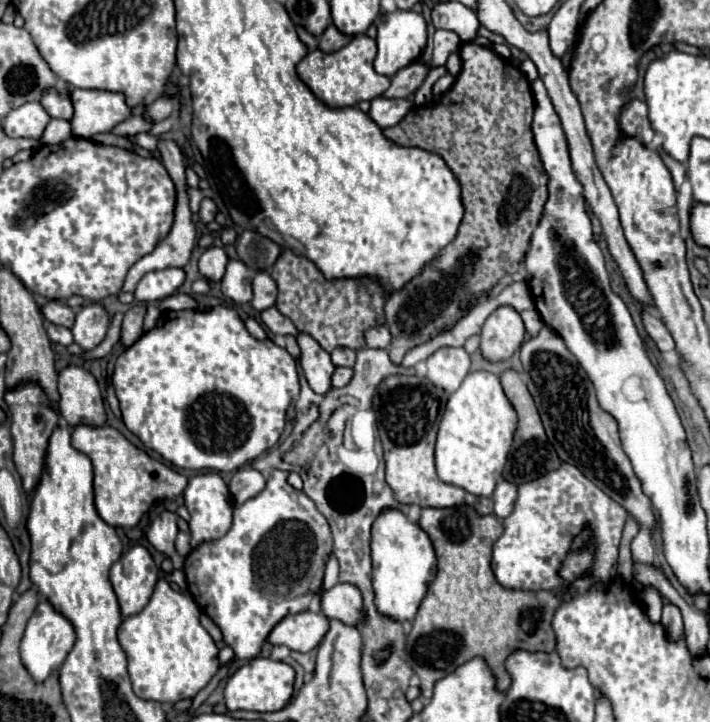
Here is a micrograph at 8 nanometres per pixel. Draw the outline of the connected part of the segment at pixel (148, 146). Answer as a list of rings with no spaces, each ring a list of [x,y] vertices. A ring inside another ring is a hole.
[[[135,134],[135,136],[129,136],[129,140],[149,152],[157,152],[157,138],[151,134]]]

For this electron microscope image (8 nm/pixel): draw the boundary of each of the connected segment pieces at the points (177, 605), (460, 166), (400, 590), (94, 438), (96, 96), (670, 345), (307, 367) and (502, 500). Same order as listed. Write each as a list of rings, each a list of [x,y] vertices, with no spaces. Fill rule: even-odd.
[[[159,578],[149,604],[135,616],[129,616],[119,626],[119,642],[129,660],[129,678],[133,682],[133,692],[143,700],[173,704],[183,698],[193,698],[201,688],[209,684],[213,674],[219,670],[219,650],[207,630],[199,624],[199,608],[191,596],[185,596],[169,586],[167,580]]]
[[[465,42],[461,44],[459,56],[463,60],[461,74],[457,76],[453,88],[441,96],[441,102],[435,100],[427,106],[413,108],[405,120],[383,130],[385,138],[397,146],[421,148],[441,156],[457,176],[461,186],[461,202],[465,208],[457,236],[429,264],[425,264],[415,278],[411,278],[401,290],[393,290],[387,296],[385,316],[393,334],[389,356],[395,364],[399,364],[411,348],[431,340],[439,332],[451,330],[465,316],[467,308],[475,306],[479,298],[489,294],[505,276],[519,270],[547,200],[547,174],[531,136],[535,100],[529,80],[517,66],[489,48]]]
[[[385,508],[385,512],[381,512],[381,516],[373,522],[371,552],[377,610],[399,622],[413,620],[429,584],[433,582],[433,576],[437,574],[437,556],[429,536],[425,536],[425,530],[417,522],[411,522],[403,512]]]
[[[81,424],[73,430],[71,444],[79,452],[87,454],[93,462],[95,506],[99,516],[111,526],[133,528],[155,504],[161,500],[175,500],[187,486],[187,478],[183,474],[151,458],[145,450],[133,446],[119,430],[111,426],[91,428]]]
[[[71,90],[69,98],[75,108],[71,120],[73,136],[91,138],[99,132],[109,132],[115,124],[129,118],[131,110],[125,104],[125,96],[105,90]]]
[[[643,310],[643,312],[641,312],[641,320],[643,320],[643,326],[645,326],[649,338],[657,344],[657,348],[659,348],[661,352],[669,352],[669,350],[675,348],[675,342],[673,342],[671,334],[669,334],[669,330],[665,328],[665,324],[663,324],[661,318],[655,318],[651,312]]]
[[[299,334],[297,342],[301,348],[299,364],[305,372],[305,378],[311,386],[311,390],[315,394],[327,394],[333,388],[331,376],[335,372],[331,356],[309,334]]]
[[[501,480],[499,486],[495,488],[495,494],[493,494],[497,518],[507,518],[511,514],[515,498],[517,498],[517,486],[509,484],[509,480]]]

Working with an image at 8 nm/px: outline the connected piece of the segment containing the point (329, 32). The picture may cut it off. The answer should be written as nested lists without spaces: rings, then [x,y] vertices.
[[[333,24],[323,32],[323,36],[319,38],[319,50],[323,52],[335,52],[335,50],[341,50],[353,36],[349,34],[343,34],[339,32]]]

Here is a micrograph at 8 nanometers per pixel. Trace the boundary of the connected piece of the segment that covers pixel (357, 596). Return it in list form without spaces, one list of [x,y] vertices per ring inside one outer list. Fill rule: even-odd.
[[[337,584],[329,592],[325,592],[321,610],[327,618],[341,620],[343,624],[359,626],[365,622],[365,612],[361,612],[363,600],[359,588],[353,584]]]

